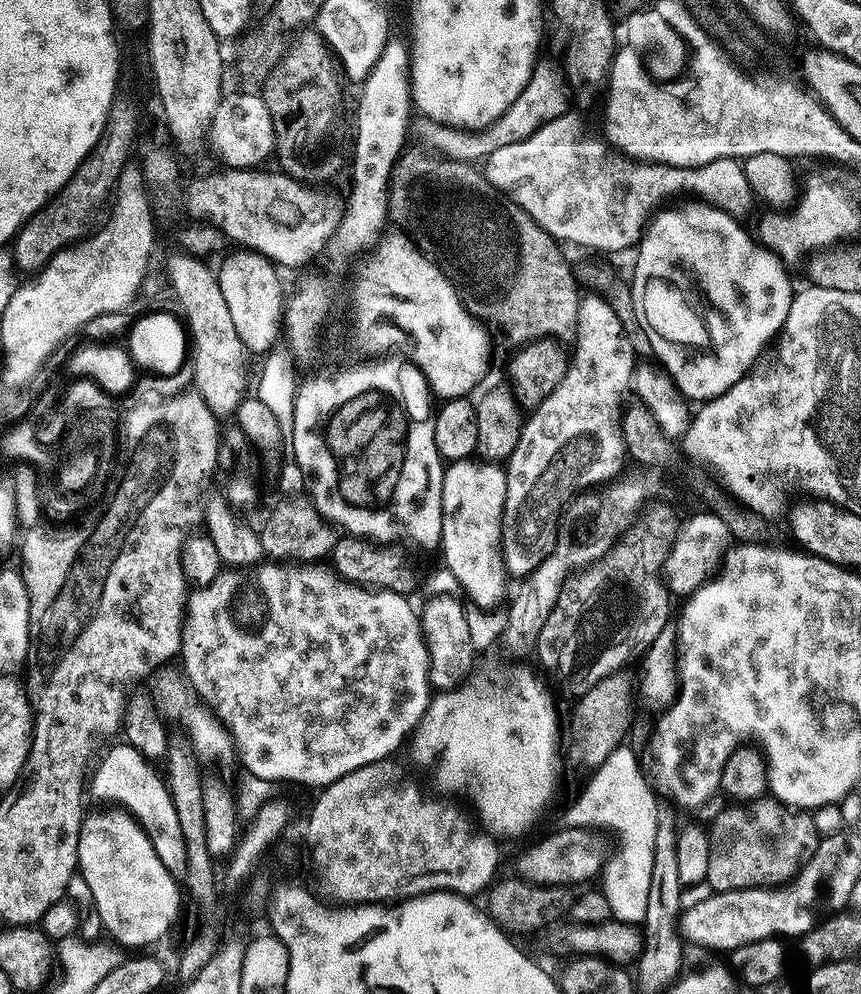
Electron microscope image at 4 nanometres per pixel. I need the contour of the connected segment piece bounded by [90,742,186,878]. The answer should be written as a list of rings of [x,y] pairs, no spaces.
[[[119,742],[100,760],[96,769],[90,772],[90,796],[96,800],[105,800],[105,805],[119,806],[131,814],[154,846],[154,854],[162,858],[162,866],[172,877],[183,877],[186,870],[185,846],[182,838],[182,826],[178,823],[178,810],[174,810],[172,795],[162,776],[155,772],[153,761],[148,760],[134,746]]]

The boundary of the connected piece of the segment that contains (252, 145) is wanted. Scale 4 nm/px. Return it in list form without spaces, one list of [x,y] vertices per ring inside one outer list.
[[[243,91],[221,97],[218,110],[212,116],[208,148],[225,163],[225,167],[252,170],[261,167],[264,160],[270,160],[275,151],[273,124],[262,96],[256,92]]]

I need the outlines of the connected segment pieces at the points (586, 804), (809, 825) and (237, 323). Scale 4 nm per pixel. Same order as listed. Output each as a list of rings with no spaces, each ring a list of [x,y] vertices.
[[[627,746],[615,748],[606,762],[602,762],[602,766],[595,768],[589,776],[592,777],[584,793],[568,810],[567,827],[603,830],[616,835],[615,851],[607,857],[607,863],[602,869],[602,891],[606,902],[610,902],[611,919],[633,926],[643,925],[646,894],[650,894],[650,870],[654,870],[657,797],[648,787],[635,750]]]
[[[761,798],[759,800],[750,800],[747,802],[737,803],[735,806],[728,806],[725,812],[720,812],[716,816],[716,821],[713,822],[712,828],[708,832],[708,845],[710,846],[710,858],[706,866],[706,874],[708,875],[706,884],[712,892],[725,892],[726,890],[742,890],[743,888],[774,888],[782,884],[788,883],[789,880],[795,877],[801,867],[807,863],[814,849],[820,844],[821,837],[816,836],[816,824],[811,820],[811,815],[805,814],[800,810],[785,808],[783,804],[771,798]]]
[[[251,250],[234,251],[236,252],[230,256],[225,255],[219,261],[219,263],[221,262],[220,268],[218,267],[216,272],[218,286],[222,286],[222,295],[224,301],[226,301],[226,307],[230,310],[230,319],[234,321],[234,330],[238,330],[238,338],[244,344],[245,349],[249,353],[259,352],[259,354],[265,354],[270,352],[278,342],[282,328],[282,313],[286,307],[286,292],[284,296],[284,288],[280,285],[279,274],[281,275],[281,273],[278,271],[277,265],[267,260],[261,252]]]

